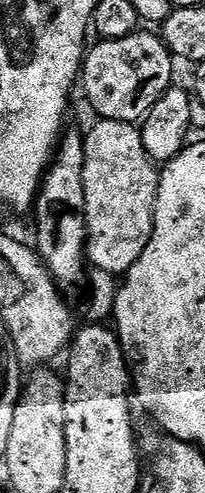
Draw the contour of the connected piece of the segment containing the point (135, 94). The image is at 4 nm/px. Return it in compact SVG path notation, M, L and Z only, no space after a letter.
M144 30L114 40L98 39L97 45L85 53L79 77L85 87L89 104L102 120L118 120L128 124L144 121L146 114L159 102L159 98L174 83L175 57L160 35Z

